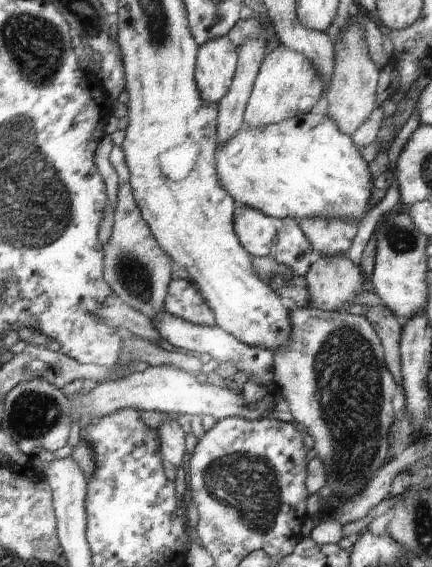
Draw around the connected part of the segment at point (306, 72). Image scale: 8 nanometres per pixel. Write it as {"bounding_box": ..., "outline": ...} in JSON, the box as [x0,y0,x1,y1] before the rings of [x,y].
{"bounding_box":[244,43,326,128],"outline":[[[279,43],[262,60],[246,103],[244,121],[250,128],[262,128],[262,126],[270,126],[300,114],[320,110],[326,87],[324,78],[316,74],[314,66],[310,66],[310,62],[306,62],[302,54]]]}

